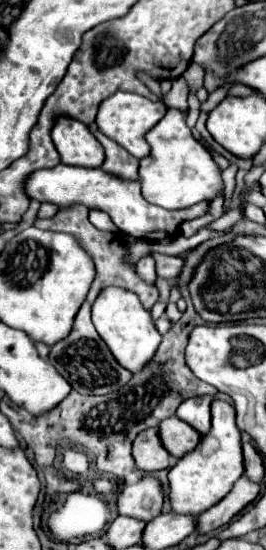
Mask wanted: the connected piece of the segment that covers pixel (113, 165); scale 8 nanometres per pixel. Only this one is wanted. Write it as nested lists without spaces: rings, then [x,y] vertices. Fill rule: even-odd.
[[[95,131],[95,137],[105,149],[105,161],[103,161],[101,169],[107,173],[115,173],[117,177],[123,177],[123,179],[137,179],[139,159],[135,159],[129,151],[125,151],[113,139],[105,137],[101,131]]]

